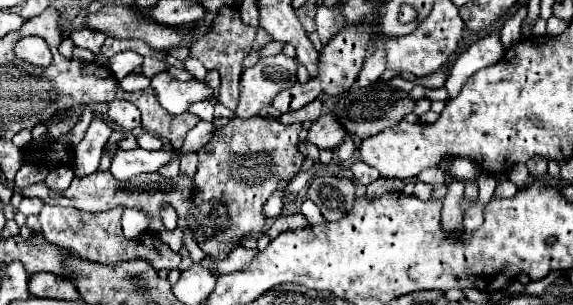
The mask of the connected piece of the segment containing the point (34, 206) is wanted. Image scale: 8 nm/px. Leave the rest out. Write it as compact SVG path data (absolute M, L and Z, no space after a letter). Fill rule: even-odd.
M23 197L21 205L19 205L19 211L23 215L39 215L41 207L43 207L41 199L37 199L37 197Z

